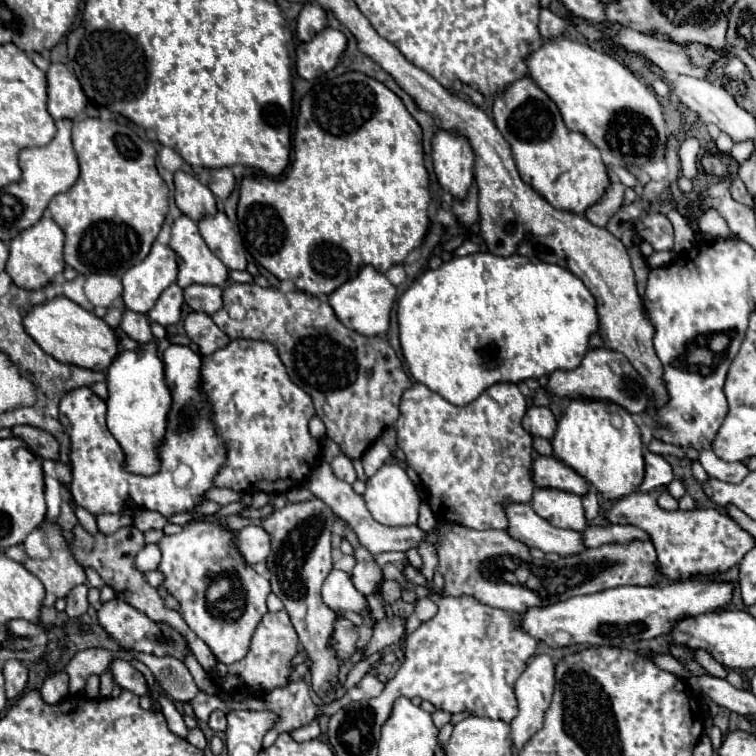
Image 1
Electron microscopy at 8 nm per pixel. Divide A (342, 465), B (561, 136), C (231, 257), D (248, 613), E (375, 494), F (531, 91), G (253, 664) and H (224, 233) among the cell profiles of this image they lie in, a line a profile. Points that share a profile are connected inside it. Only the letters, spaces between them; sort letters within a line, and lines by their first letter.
A
B F
C H
D
E
G

